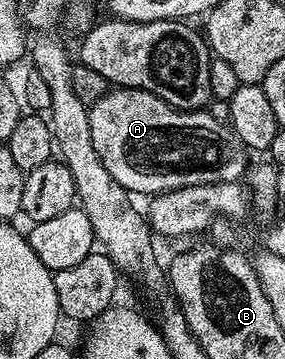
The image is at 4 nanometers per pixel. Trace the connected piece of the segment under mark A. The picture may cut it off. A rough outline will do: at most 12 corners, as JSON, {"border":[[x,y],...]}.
{"border":[[117,86],[91,142],[130,194],[237,182],[246,149],[208,110]]}

